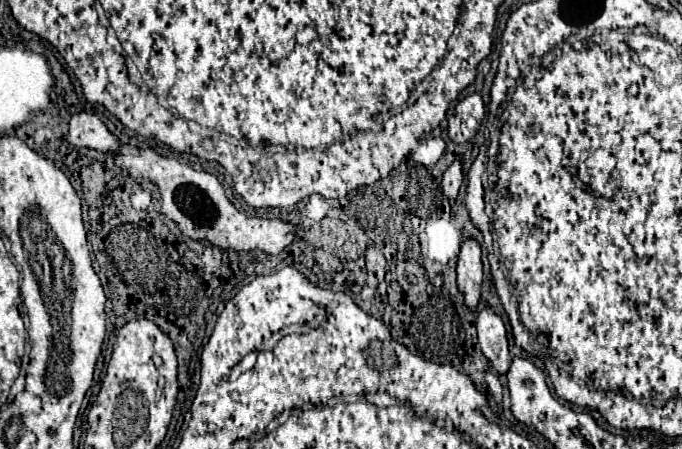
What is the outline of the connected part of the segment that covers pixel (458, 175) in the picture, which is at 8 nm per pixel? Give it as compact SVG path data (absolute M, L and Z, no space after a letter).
M456 160L442 176L442 194L450 202L454 202L456 196L458 196L460 184L462 184L462 164L460 164L460 160Z

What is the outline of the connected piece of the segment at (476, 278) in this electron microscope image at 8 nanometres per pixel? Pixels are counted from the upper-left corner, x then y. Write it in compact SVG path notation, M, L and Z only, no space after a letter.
M466 240L460 248L458 256L458 290L464 294L464 304L470 310L476 310L480 302L480 286L482 286L482 262L480 262L480 246L474 240Z

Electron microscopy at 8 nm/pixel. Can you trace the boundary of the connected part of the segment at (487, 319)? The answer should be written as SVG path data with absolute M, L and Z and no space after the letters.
M484 308L478 314L476 330L478 330L478 342L480 342L482 354L488 358L488 362L494 366L498 374L506 374L512 358L508 352L506 326L502 318L496 316L490 308Z

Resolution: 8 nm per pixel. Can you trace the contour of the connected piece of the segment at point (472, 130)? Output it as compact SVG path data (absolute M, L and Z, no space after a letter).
M470 94L456 104L454 114L448 118L448 136L454 144L468 142L480 128L484 118L484 102L480 94Z

